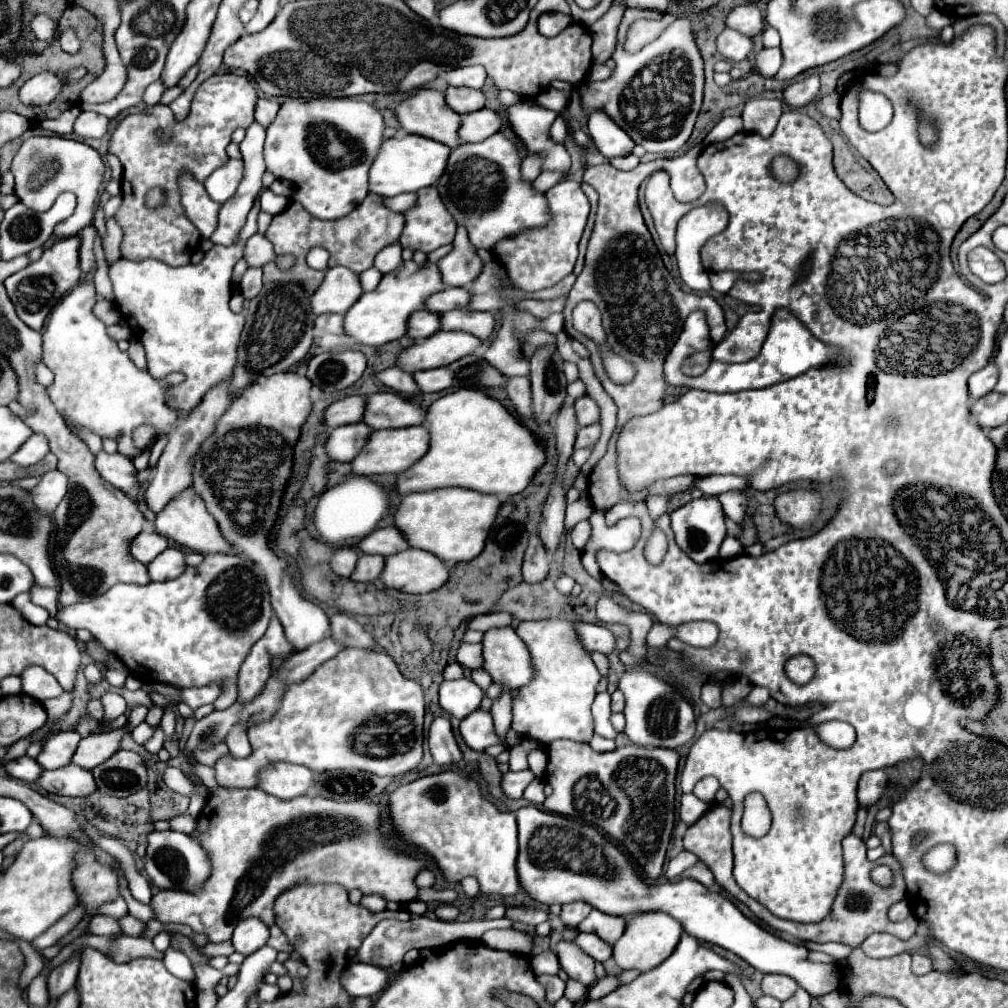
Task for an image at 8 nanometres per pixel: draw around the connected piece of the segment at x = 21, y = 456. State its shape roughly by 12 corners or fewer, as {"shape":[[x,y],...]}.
{"shape":[[35,433],[11,461],[21,467],[39,463],[49,453],[47,437]]}

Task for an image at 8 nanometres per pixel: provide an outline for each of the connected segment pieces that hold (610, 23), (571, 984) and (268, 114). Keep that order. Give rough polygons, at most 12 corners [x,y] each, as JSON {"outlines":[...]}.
{"outlines":[[[613,5],[595,25],[593,63],[613,57],[623,7]],[[575,979],[567,981],[565,997],[571,1001],[587,997],[583,983]],[[259,99],[255,119],[267,127],[281,103],[273,99]]]}

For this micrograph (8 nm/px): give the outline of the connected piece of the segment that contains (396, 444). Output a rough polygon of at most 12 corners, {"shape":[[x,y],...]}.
{"shape":[[423,425],[375,431],[355,475],[403,473],[429,449]]}

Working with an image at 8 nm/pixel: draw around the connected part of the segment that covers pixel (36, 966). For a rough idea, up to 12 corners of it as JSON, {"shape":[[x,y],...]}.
{"shape":[[15,941],[27,957],[27,969],[19,979],[19,989],[27,989],[41,973],[43,957],[27,943]]}

